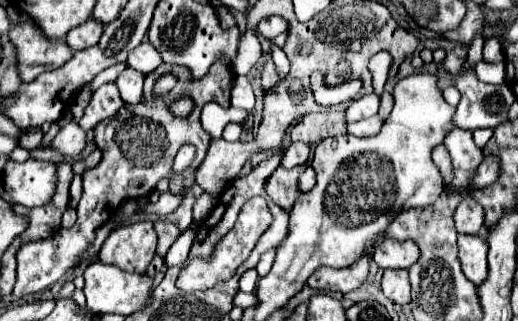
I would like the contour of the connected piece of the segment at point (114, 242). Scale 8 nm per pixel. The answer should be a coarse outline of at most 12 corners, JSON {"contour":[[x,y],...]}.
{"contour":[[150,220],[110,232],[100,262],[146,272],[156,252]]}

